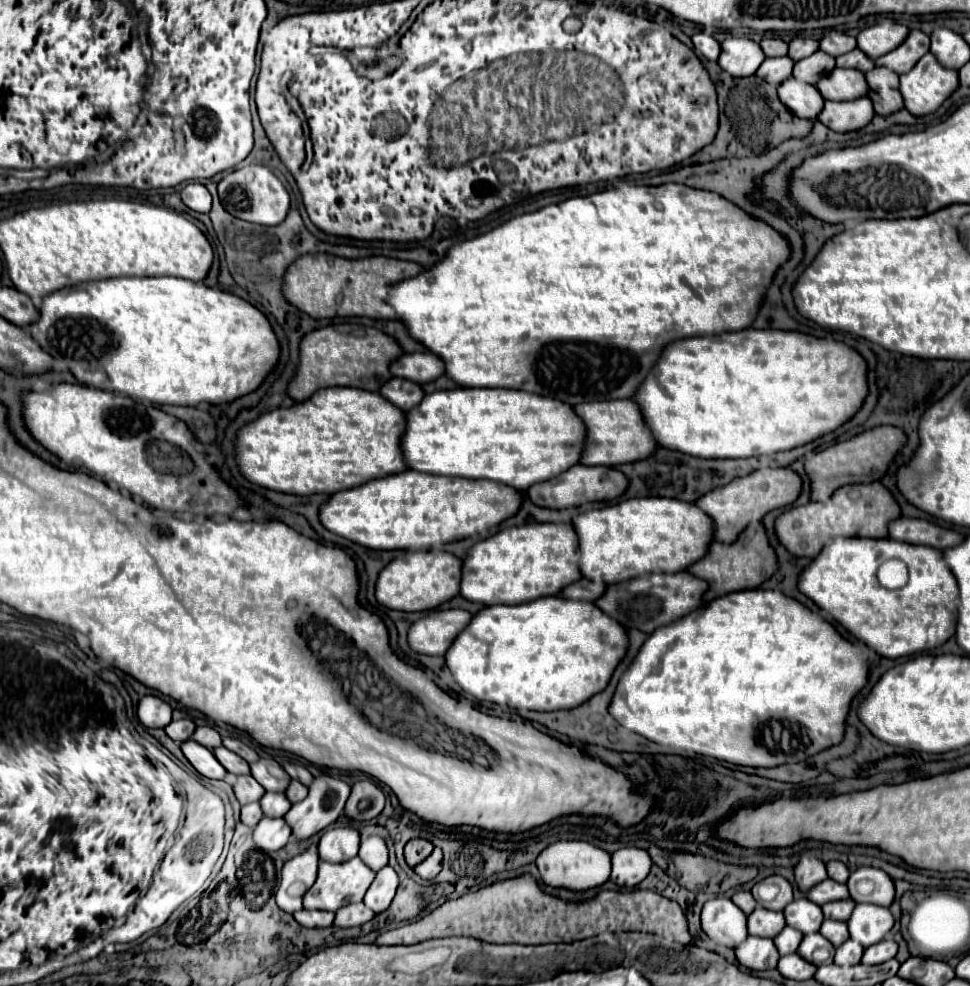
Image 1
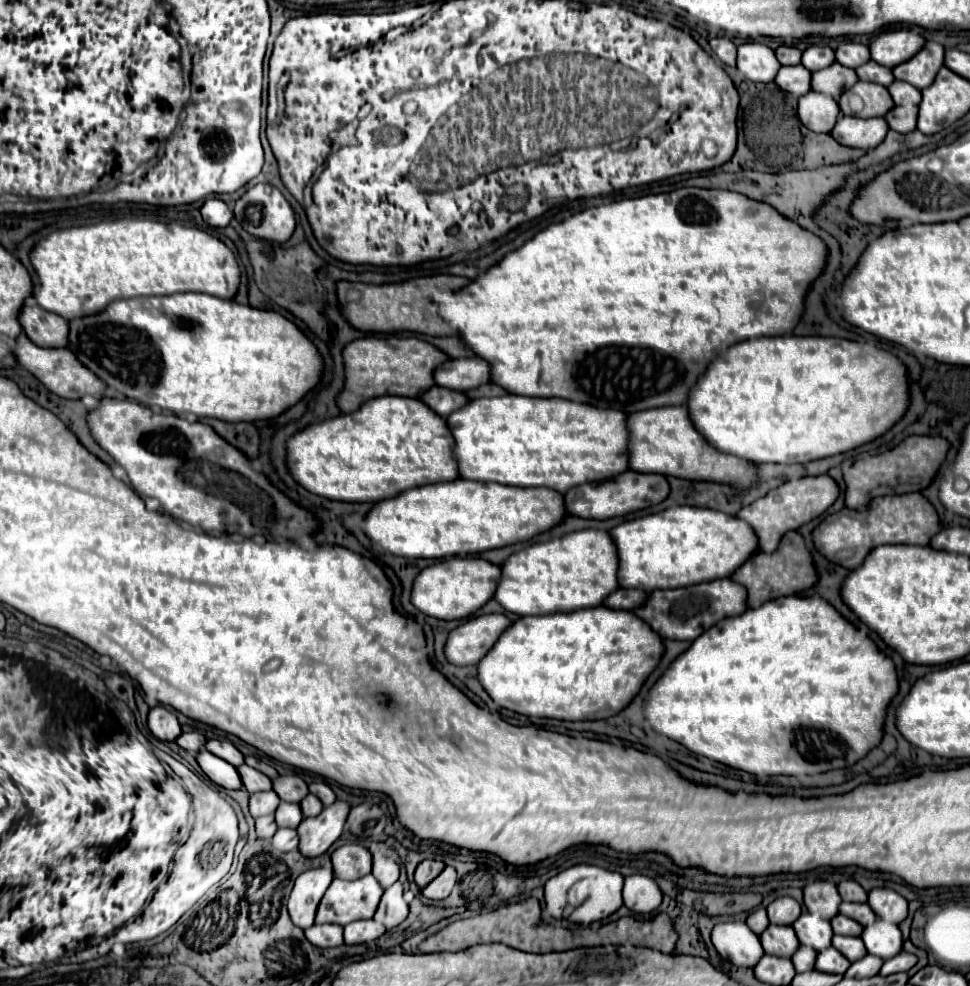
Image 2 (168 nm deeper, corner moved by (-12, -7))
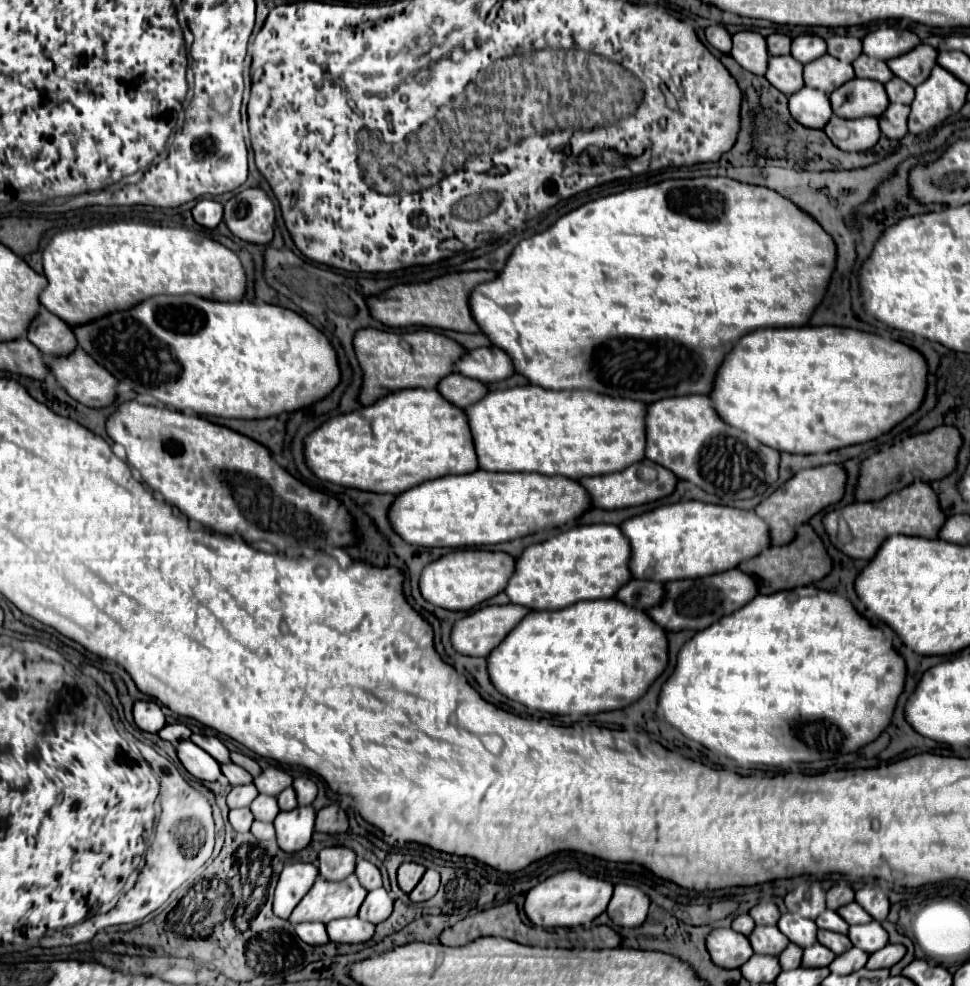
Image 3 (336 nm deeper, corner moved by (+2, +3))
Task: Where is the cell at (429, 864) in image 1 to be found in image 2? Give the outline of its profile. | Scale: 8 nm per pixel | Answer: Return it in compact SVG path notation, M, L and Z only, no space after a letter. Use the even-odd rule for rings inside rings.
M446 866L446 868L432 880L432 884L428 884L428 886L422 890L422 894L424 894L426 898L440 900L440 898L446 898L446 896L452 892L454 884L456 884L456 870L454 870L452 866Z

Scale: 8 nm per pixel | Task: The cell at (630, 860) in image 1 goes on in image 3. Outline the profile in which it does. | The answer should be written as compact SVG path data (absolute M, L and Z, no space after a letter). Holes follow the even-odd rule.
M618 884L614 888L614 896L608 904L608 916L616 926L622 928L638 928L646 920L650 900L636 886Z

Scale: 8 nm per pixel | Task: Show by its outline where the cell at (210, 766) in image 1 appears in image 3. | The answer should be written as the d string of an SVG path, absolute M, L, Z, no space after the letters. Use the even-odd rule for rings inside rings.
M186 740L180 742L176 746L176 756L182 762L182 766L186 768L186 772L202 782L210 782L210 780L218 780L222 776L220 772L220 764L206 754L202 748L198 748L194 742Z

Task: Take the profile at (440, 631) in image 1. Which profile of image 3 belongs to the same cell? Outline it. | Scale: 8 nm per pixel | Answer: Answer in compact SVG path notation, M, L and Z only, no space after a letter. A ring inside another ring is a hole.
M518 604L484 606L454 624L452 644L460 654L486 656L526 614L530 608Z

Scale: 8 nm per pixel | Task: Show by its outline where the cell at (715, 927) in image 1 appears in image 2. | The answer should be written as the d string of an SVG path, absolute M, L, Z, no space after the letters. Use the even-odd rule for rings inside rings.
M740 920L716 924L712 930L712 944L722 958L742 968L754 968L764 954L758 936Z

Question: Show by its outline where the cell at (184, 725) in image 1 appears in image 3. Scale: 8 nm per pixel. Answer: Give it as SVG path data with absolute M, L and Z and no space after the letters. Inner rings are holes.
M166 724L166 726L158 732L158 736L160 736L162 740L168 740L172 746L178 746L182 740L188 740L190 734L192 734L192 732L190 732L184 724Z

